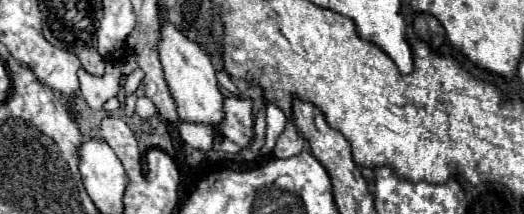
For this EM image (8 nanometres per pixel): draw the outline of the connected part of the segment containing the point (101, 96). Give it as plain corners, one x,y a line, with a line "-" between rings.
107,61
105,75
95,77
89,75
85,69
79,69
79,83
81,83
81,95
89,103
91,109
101,109
103,103
119,93
119,79
121,79
121,67
115,61

